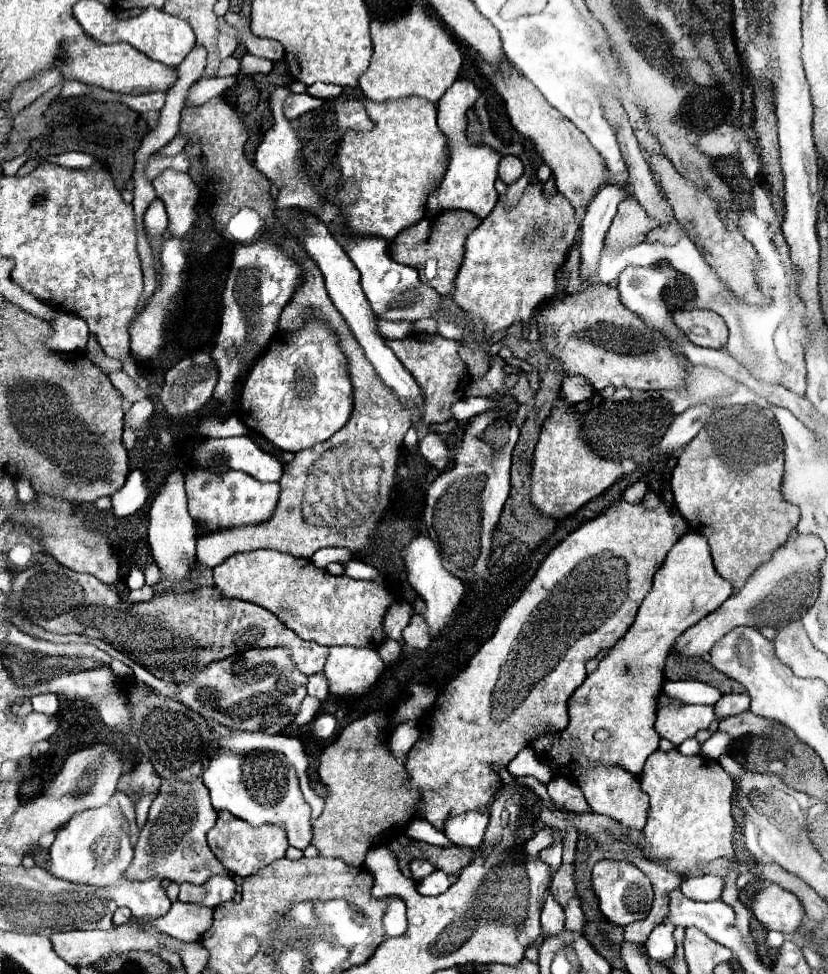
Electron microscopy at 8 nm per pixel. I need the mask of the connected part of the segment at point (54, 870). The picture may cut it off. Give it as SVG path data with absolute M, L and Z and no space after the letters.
M99 806L73 814L71 820L57 830L57 838L49 848L49 872L61 880L85 882L95 886L111 886L123 882L123 872L131 864L133 848L123 828L123 814L115 806Z

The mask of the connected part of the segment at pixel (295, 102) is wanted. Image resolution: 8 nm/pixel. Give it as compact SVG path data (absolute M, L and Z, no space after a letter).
M305 92L305 94L289 94L289 98L285 100L283 110L285 110L285 116L287 116L289 120L295 120L295 118L299 118L301 114L319 108L321 104L323 104L323 100L313 98L313 96L309 96L307 92Z

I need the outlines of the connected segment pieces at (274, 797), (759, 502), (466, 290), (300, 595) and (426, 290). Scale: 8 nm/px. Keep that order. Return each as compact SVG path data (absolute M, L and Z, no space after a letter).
M219 748L203 772L203 784L209 788L215 810L227 810L251 824L283 824L289 846L293 848L305 850L311 844L311 808L303 800L297 772L287 760L281 762L279 758L277 762L267 762L257 760L257 756L245 756L231 752L229 748Z
M755 404L715 410L715 414L711 414L711 422L707 422L707 426L687 446L683 446L683 452L677 458L677 466L673 470L675 508L681 512L691 530L707 538L715 570L735 586L735 594L745 586L747 578L763 562L767 562L767 558L779 546L783 546L783 542L787 542L799 522L799 508L785 502L781 496L781 476L781 430L775 422L775 416Z
M529 184L515 208L497 204L487 218L467 236L461 268L449 298L475 318L487 322L487 338L483 342L459 342L459 356L467 362L473 380L487 374L489 342L495 332L515 322L527 322L533 308L541 300L549 300L557 292L555 272L563 266L567 248L575 240L579 224L575 210L561 194L545 198L539 184Z
M253 550L235 554L227 558L223 564L213 568L213 580L215 586L227 598L249 600L267 608L303 640L313 640L323 646L355 646L355 648L379 648L385 640L383 616L387 608L393 604L393 596L377 580L353 580L347 574L333 576L327 570L315 568L307 558L295 558L277 550Z
M323 204L323 214L321 220L329 226L329 230L333 234L337 234L339 244L345 248L345 252L349 254L349 258L353 260L353 264L357 266L357 270L361 272L361 286L363 292L373 308L373 312L379 318L385 320L409 320L415 322L419 318L435 318L439 322L439 334L451 340L465 340L465 338L481 338L483 336L483 322L481 320L473 320L469 314L465 314L463 310L459 310L447 296L439 296L433 288L429 288L427 284L419 282L417 270L409 268L405 264L393 262L387 252L385 246L387 242L381 238L357 238L357 240L345 240L339 230L343 226L343 218L339 216L337 206L333 204Z

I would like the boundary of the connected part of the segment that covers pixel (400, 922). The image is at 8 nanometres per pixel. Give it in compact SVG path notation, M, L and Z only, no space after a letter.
M391 898L389 908L383 918L387 936L401 936L407 932L407 916L405 916L405 902L399 898Z

